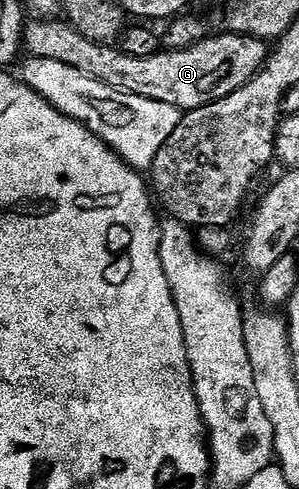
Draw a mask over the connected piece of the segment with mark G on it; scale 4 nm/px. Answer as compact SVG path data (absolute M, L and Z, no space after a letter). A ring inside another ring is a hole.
M32 18L25 23L22 48L29 57L52 58L57 62L64 62L66 66L80 70L82 74L92 79L97 79L114 90L141 95L142 98L154 99L156 102L166 102L167 105L180 108L182 113L193 112L202 106L206 106L215 100L226 98L234 94L250 78L254 78L257 72L264 67L268 58L269 45L263 40L253 36L237 36L235 34L223 34L224 36L205 35L194 46L189 48L174 48L171 50L159 50L149 57L135 57L124 51L123 47L111 44L99 44L90 42L90 38L82 38L78 30L74 30L71 24L60 18Z

